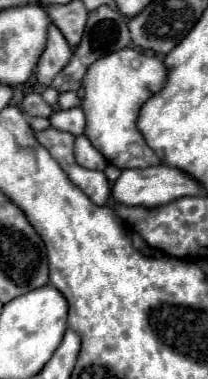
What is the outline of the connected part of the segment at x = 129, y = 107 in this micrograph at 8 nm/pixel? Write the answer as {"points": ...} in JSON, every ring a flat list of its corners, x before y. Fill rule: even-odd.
{"points":[[133,48,111,52,105,58,93,62,83,78,85,100,83,112,87,116,85,134,91,144,117,168,147,168,161,164,159,156,145,144,143,134,137,128,141,106,167,84,167,68,161,56,145,56],[133,144,141,146,141,156,133,156]]}

